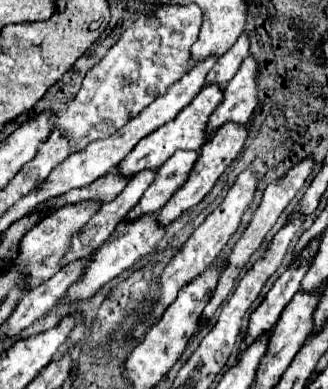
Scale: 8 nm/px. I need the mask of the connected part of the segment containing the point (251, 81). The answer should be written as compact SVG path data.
M248 56L236 76L224 86L224 102L212 114L208 136L212 136L216 128L230 120L236 124L246 124L252 118L254 108L258 106L258 76L258 60L254 56Z

